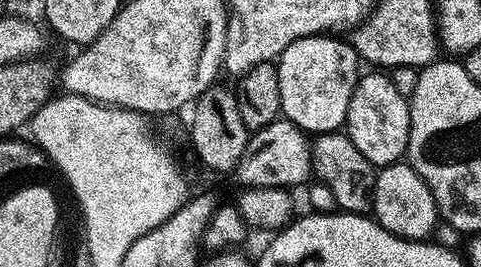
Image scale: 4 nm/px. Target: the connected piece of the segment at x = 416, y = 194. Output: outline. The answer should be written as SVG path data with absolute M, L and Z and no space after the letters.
M399 161L377 168L372 193L372 215L388 233L401 239L426 241L431 238L433 227L440 220L438 206L428 185L416 173L409 162Z

